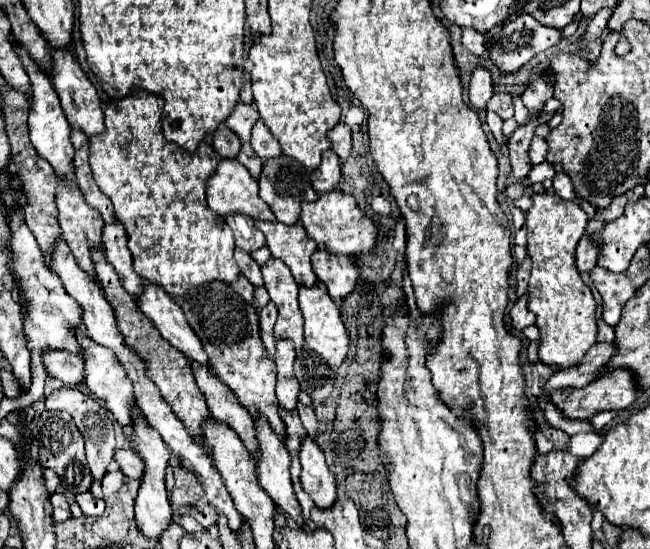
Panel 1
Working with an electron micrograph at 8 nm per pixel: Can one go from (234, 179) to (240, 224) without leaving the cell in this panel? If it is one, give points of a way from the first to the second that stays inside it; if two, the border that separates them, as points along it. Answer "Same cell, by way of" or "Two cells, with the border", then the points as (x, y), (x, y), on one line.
Two cells, with the border (224, 217), (229, 214), (239, 213), (247, 215), (254, 221)

